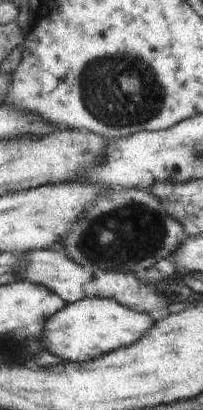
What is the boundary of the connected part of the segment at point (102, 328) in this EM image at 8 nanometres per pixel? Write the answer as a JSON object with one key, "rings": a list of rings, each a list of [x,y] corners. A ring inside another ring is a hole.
{"rings":[[[92,297],[66,305],[53,315],[42,333],[43,347],[59,359],[72,362],[86,362],[101,358],[106,353],[115,351],[138,341],[153,325],[149,315],[133,313],[118,301],[109,298]]]}

